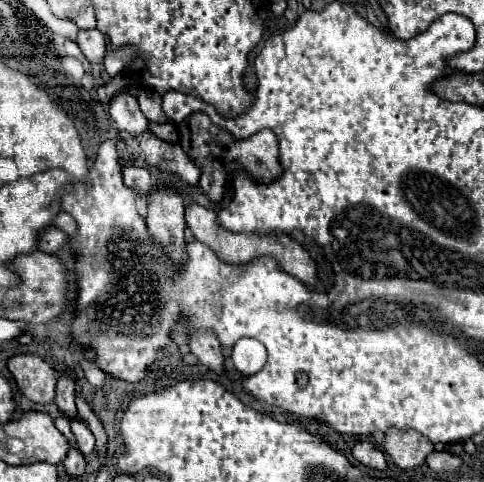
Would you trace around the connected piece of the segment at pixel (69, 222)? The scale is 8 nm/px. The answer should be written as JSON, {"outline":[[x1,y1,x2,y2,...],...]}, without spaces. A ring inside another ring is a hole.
{"outline":[[59,212,59,214,51,220,51,224,53,224,55,228,63,230,65,234,73,234,73,232,75,232,75,220,73,220,67,212]]}

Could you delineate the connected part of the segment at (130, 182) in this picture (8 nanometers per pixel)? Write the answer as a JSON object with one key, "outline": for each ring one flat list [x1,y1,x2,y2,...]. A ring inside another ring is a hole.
{"outline":[[125,164,123,182,125,182,125,186,133,186,141,196,147,196,151,192,151,176,149,176,147,168]]}

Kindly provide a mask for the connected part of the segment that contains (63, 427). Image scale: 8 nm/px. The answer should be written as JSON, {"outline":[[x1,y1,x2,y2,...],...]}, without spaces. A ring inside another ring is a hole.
{"outline":[[61,416,54,420,57,429,68,439,71,446,78,449,77,441,70,429,70,423,67,417]]}

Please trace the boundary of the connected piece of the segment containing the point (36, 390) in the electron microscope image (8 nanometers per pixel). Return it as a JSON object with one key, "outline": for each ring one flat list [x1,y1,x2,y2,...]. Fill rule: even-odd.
{"outline":[[33,354,13,356,7,362,9,372,13,374,17,388,33,402,49,404,55,398,57,372,43,358]]}

